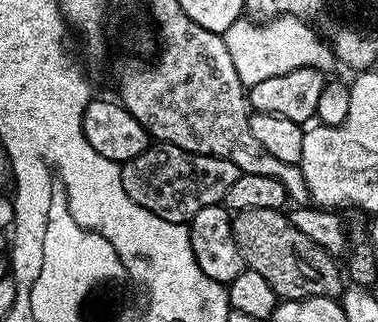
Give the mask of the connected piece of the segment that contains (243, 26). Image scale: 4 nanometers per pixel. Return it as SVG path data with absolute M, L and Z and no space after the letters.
M271 17L270 20L257 22L253 19L239 19L228 27L224 34L236 75L240 75L243 85L249 87L261 83L263 79L272 79L276 75L288 75L288 71L297 69L318 69L321 73L333 74L340 62L334 56L329 40L321 41L313 24L300 17Z

